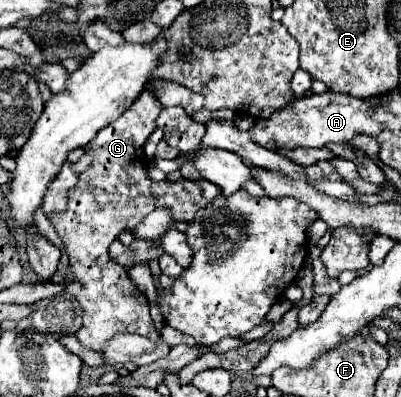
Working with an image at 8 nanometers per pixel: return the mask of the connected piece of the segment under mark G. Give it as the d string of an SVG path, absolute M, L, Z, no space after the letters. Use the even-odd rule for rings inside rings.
M145 89L137 101L131 105L131 109L127 109L117 121L113 121L111 125L107 125L105 129L101 129L97 133L97 155L93 155L93 163L87 171L83 171L79 175L79 183L77 187L73 187L69 191L69 205L67 211L63 215L51 217L51 223L55 225L61 241L65 243L67 251L69 251L70 277L56 271L51 280L54 283L67 282L65 291L71 294L85 309L83 313L83 325L81 329L75 333L77 339L83 343L83 347L93 349L93 351L103 351L107 341L111 341L117 333L137 333L143 335L151 341L159 341L159 333L153 325L153 319L149 315L149 303L145 299L143 293L139 293L139 289L135 287L135 283L131 281L129 273L125 271L125 267L121 269L121 265L109 255L109 245L119 239L119 235L123 231L133 233L137 229L137 225L141 223L141 219L145 215L149 215L153 209L157 207L165 207L173 213L173 217L195 217L195 213L207 205L213 203L215 197L221 195L221 189L205 179L201 181L189 181L189 179L181 179L181 181L153 181L147 177L147 161L145 161L145 151L143 145L147 143L149 135L155 131L155 119L157 113L161 111L161 103Z

